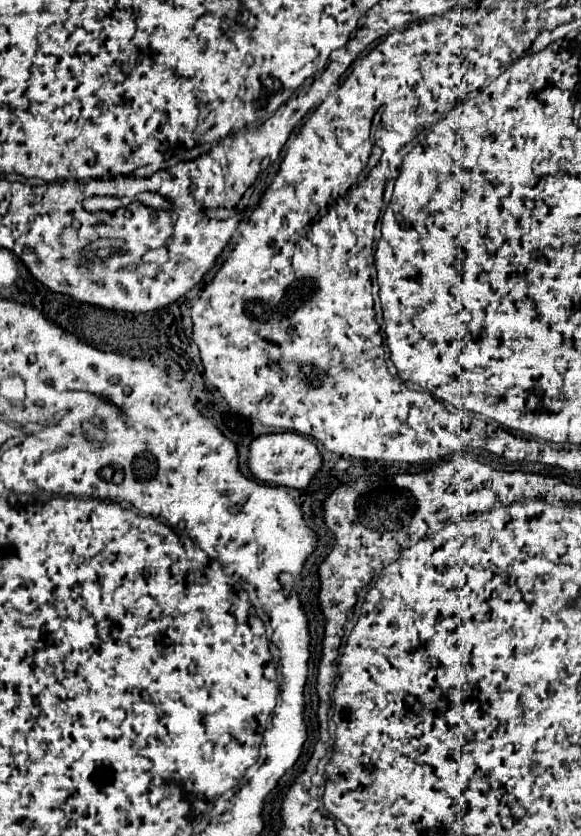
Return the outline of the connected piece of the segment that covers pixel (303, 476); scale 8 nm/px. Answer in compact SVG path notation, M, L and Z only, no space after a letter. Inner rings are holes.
M268 433L252 439L248 447L248 469L254 477L260 481L268 481L282 487L294 487L294 489L306 489L316 471L322 465L322 457L312 441L298 433Z

